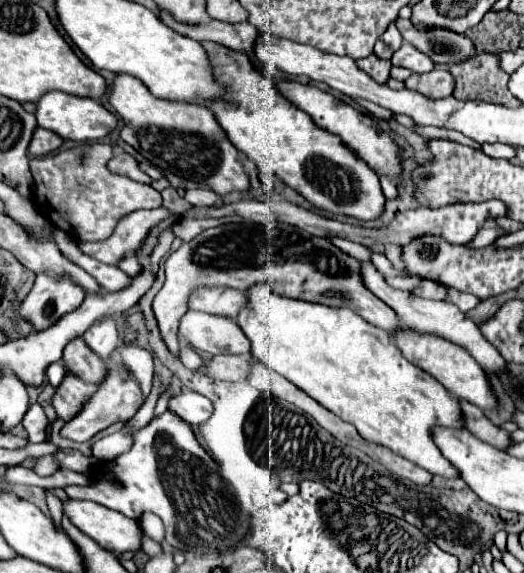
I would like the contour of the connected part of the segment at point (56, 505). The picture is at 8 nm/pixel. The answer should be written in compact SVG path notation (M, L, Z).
M47 493L47 503L49 503L49 511L51 511L51 519L53 523L57 523L57 527L61 527L61 517L63 517L63 509L61 509L61 501L57 495Z

